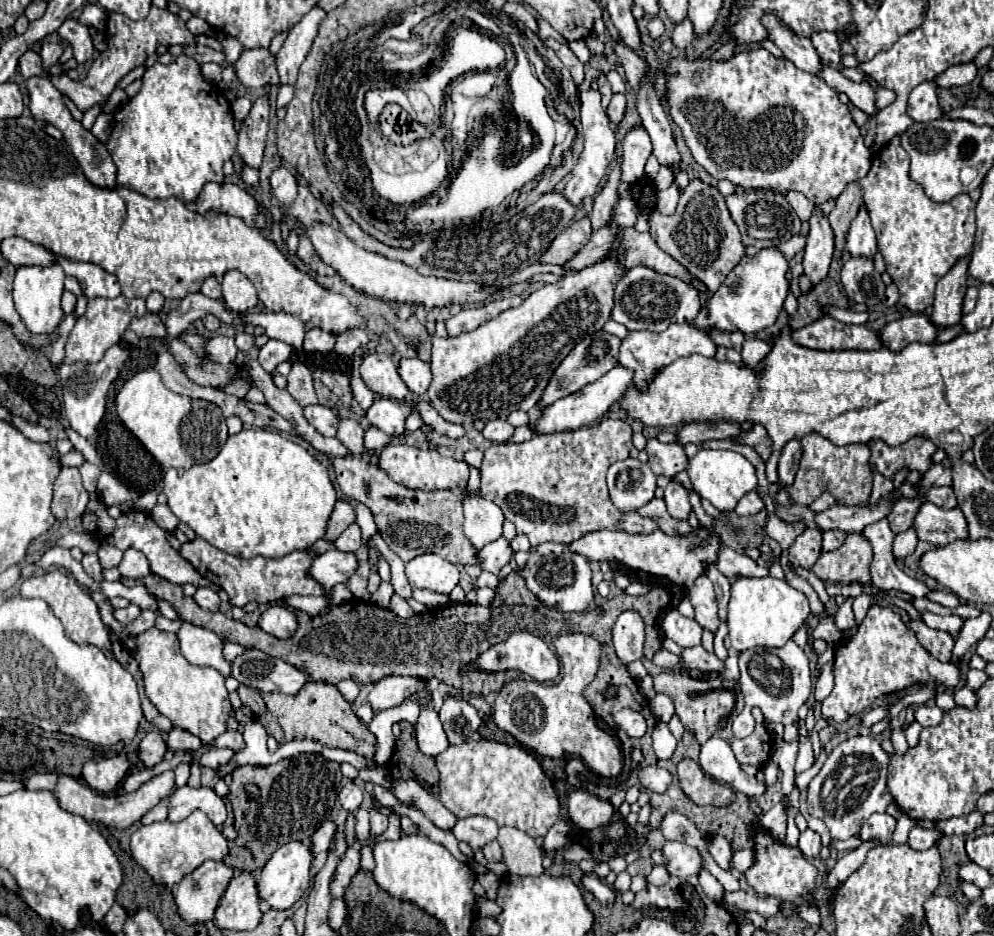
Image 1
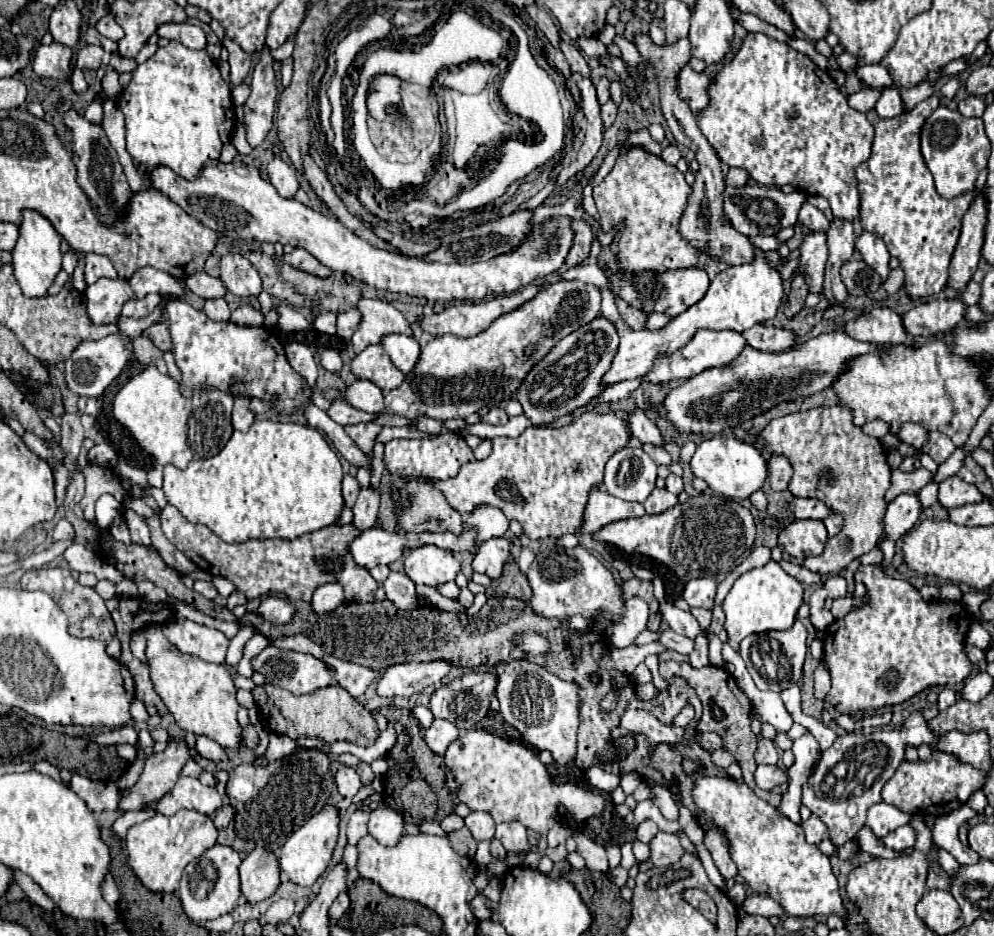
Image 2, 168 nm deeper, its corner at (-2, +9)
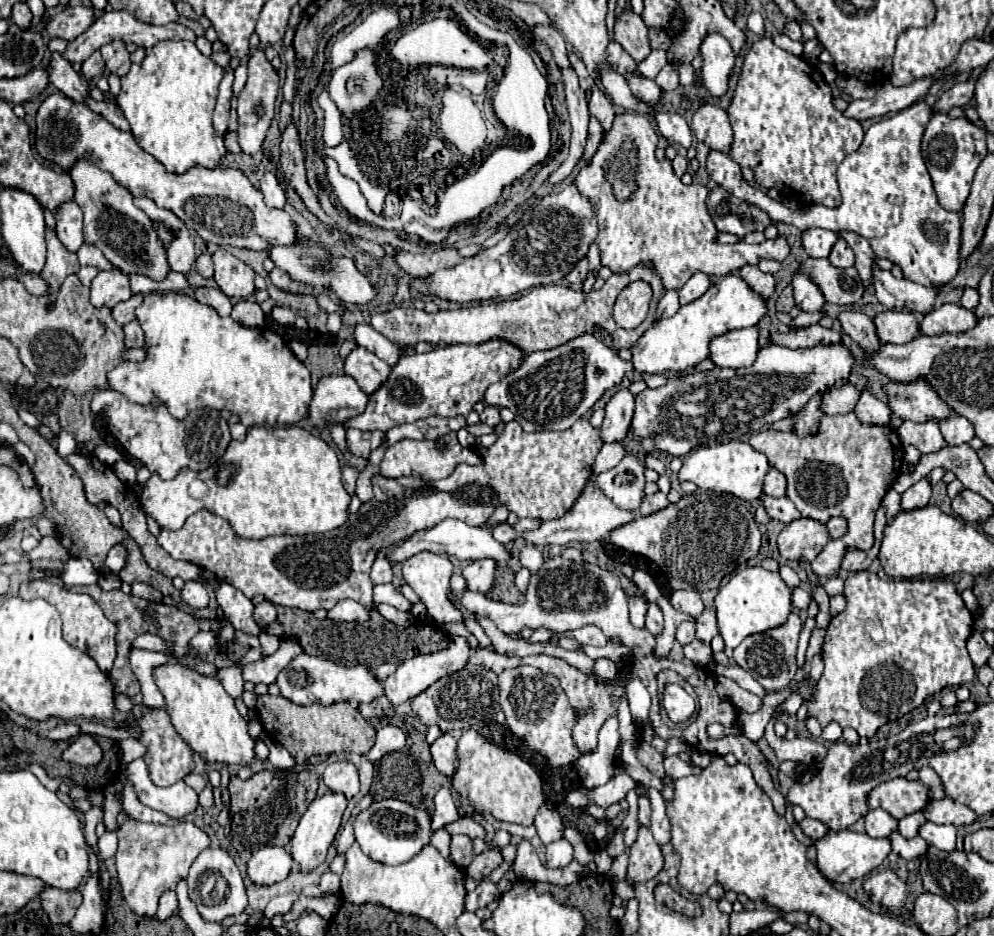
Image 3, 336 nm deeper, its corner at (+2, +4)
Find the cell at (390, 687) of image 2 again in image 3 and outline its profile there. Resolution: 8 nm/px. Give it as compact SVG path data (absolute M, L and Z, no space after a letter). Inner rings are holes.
M452 636L448 648L438 650L438 652L432 652L432 654L420 654L420 656L414 656L412 660L402 662L402 664L398 666L398 670L384 680L386 698L388 698L392 704L402 704L402 702L406 702L406 700L412 700L414 696L418 696L420 692L424 692L428 686L432 686L432 684L434 684L436 680L440 680L442 676L448 676L448 674L452 674L452 672L456 672L456 670L466 668L470 656L472 656L472 648L470 648L468 640L466 640L464 636Z

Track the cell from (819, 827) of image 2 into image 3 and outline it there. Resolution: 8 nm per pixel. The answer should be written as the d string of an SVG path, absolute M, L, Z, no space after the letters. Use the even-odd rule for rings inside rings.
M804 818L804 820L800 822L800 828L802 828L804 834L810 836L810 838L822 838L822 836L828 832L826 824L820 822L820 820L814 820L814 818Z

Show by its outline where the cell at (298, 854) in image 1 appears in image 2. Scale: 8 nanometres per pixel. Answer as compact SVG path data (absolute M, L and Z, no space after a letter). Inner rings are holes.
M328 805L286 839L286 843L280 849L278 863L280 863L280 871L286 873L288 881L292 881L300 887L310 887L324 873L324 869L330 863L336 841L338 841L338 821L340 821L340 817L336 813L336 807Z

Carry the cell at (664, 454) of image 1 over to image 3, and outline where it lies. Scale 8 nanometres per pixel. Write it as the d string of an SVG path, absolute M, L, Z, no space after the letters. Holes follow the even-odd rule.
M620 388L604 406L606 416L600 428L600 440L602 442L620 442L626 438L630 430L630 420L634 412L634 396L630 390Z

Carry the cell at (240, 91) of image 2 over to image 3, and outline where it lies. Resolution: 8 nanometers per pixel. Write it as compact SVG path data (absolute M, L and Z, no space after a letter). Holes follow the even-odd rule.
M240 64L234 68L234 94L236 96L244 88L244 84L246 84L246 64Z

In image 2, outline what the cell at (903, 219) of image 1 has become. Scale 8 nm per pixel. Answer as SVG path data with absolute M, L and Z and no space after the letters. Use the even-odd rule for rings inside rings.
M930 97L898 117L876 123L872 155L856 167L860 191L860 221L866 231L880 235L888 253L900 261L906 275L904 291L912 299L932 297L946 287L948 265L960 237L962 217L976 199L976 191L944 199L936 193L932 173L920 153L920 127L938 107L938 97Z

